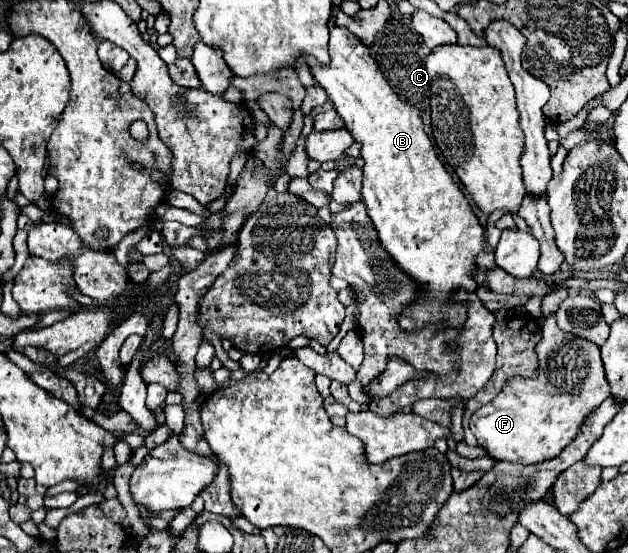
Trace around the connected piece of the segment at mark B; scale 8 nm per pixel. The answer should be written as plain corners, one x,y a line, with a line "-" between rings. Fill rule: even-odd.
331,24
329,32
331,32
331,38
329,38
331,62
327,66
317,64
313,56
305,56
305,62
311,68
315,82
327,92
329,100
333,102
333,108
345,122
345,128
351,132
355,142
361,144
361,156
365,160
363,202
367,204
369,216
379,232
379,240
383,248
393,256
393,260
401,266
401,270
405,270
409,276
413,276
417,282
423,284
419,302
407,308
407,312
399,318
399,324
403,330
417,332
429,320
447,318
451,326
459,328
461,322
465,320
465,306
463,304
451,306
451,294
457,288
465,288
467,292
477,290
477,284
471,272
475,266
475,256
485,246
483,228
479,220
475,218
471,206
467,204
467,198
463,196
459,186
453,182
453,178
449,176
441,160
437,158
433,144
423,130
419,110
399,100
397,92
387,82
377,62
371,58
369,48
355,34
351,34
347,28
337,26
337,24

